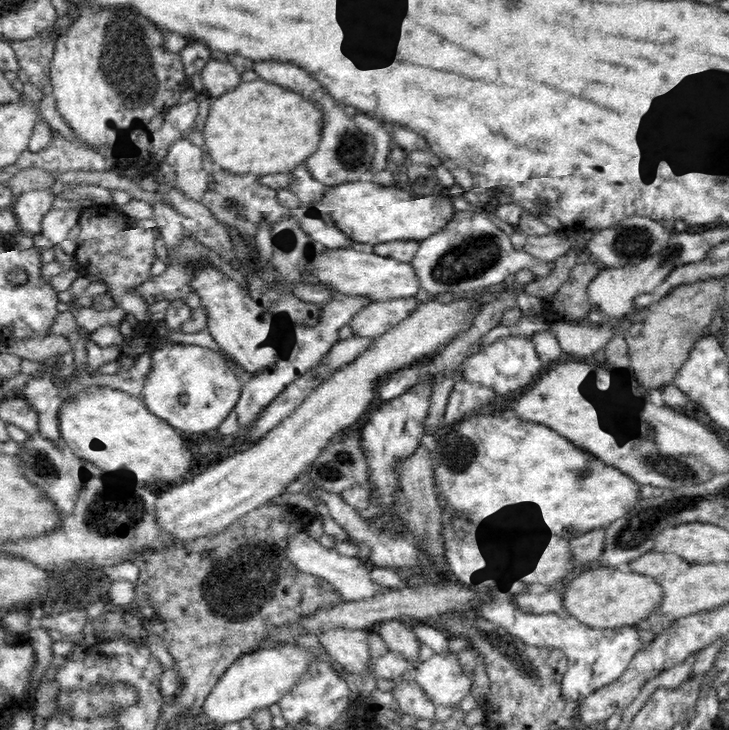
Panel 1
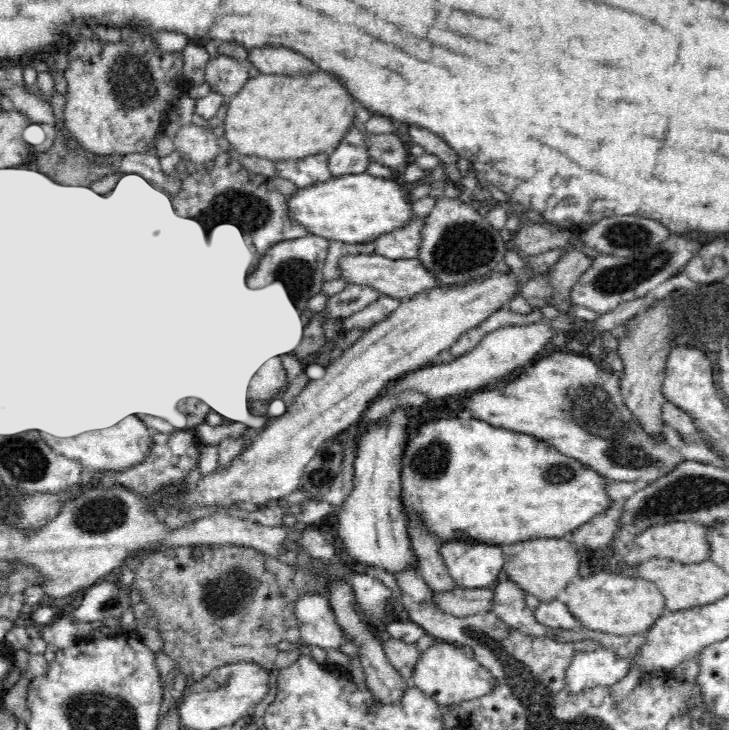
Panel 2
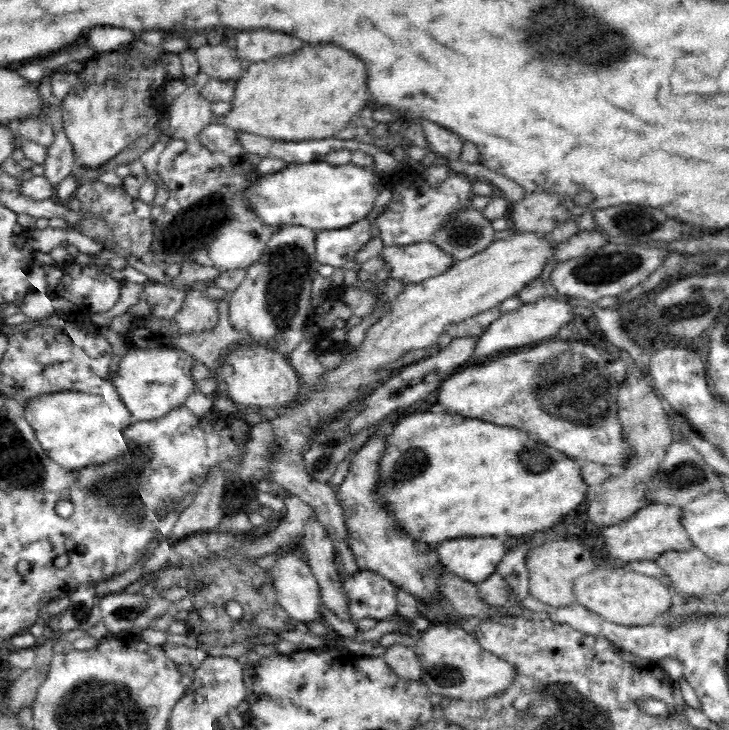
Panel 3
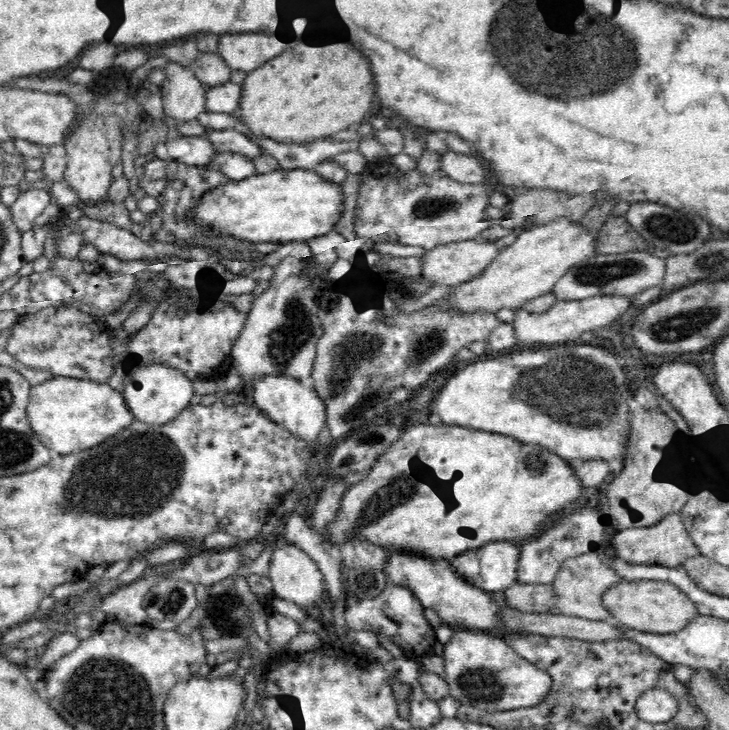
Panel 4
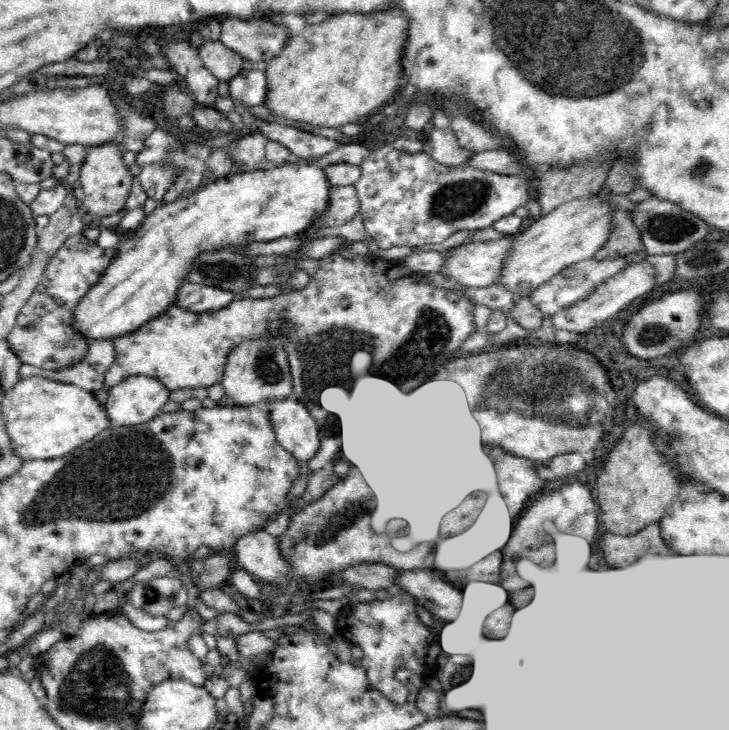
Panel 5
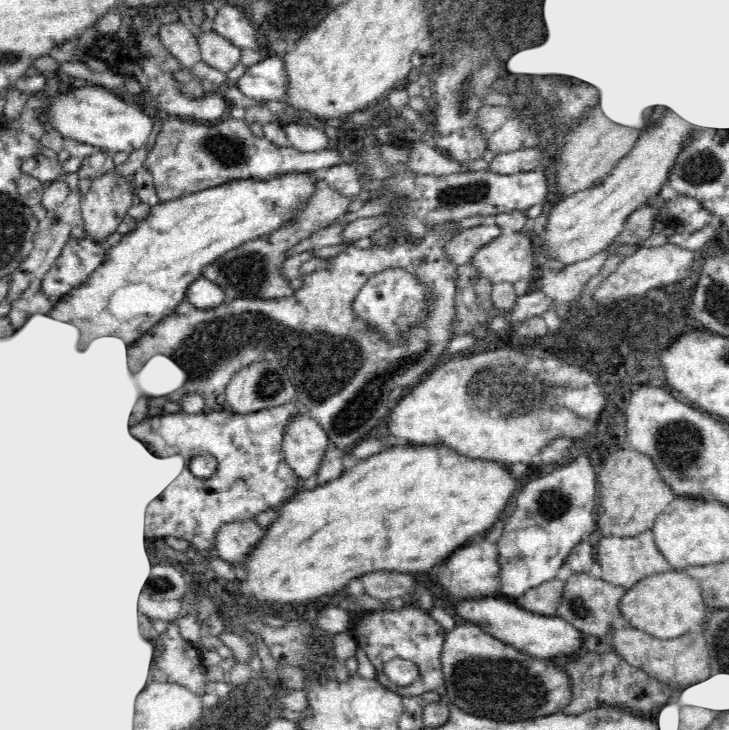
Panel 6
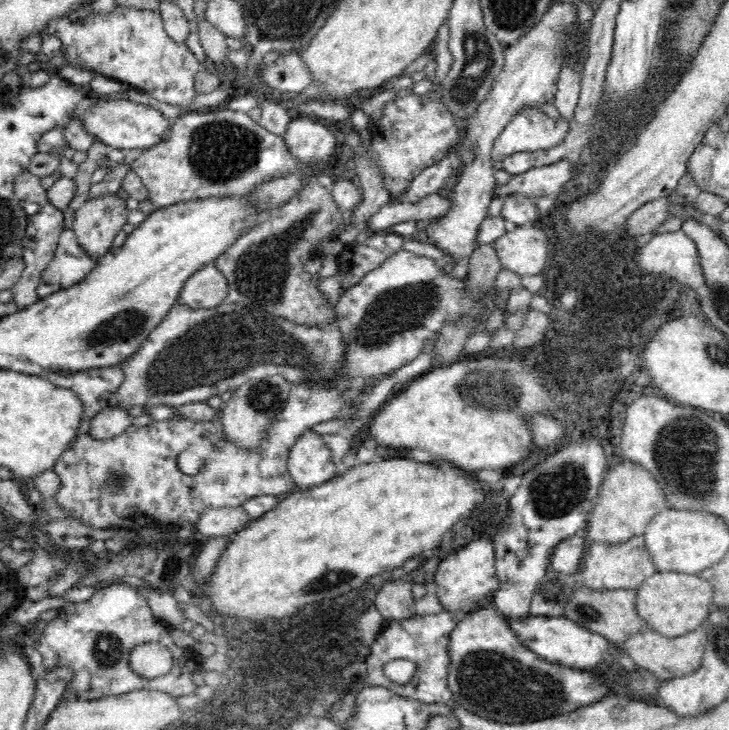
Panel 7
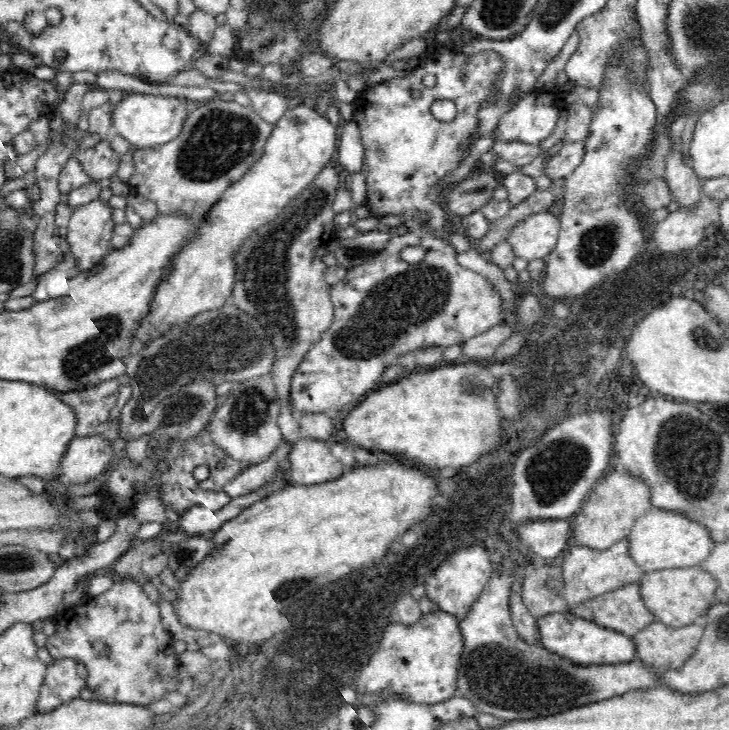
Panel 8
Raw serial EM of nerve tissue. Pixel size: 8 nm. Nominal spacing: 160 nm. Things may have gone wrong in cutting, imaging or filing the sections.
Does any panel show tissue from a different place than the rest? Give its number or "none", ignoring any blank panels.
none

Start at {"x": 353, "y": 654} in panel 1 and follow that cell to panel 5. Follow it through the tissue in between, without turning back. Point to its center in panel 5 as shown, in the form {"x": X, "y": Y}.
{"x": 259, "y": 554}

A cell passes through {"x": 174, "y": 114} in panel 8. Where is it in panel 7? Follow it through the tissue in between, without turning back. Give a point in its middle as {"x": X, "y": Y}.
{"x": 121, "y": 124}

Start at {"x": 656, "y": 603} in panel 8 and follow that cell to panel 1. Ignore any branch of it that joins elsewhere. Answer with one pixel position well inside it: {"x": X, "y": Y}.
{"x": 602, "y": 598}

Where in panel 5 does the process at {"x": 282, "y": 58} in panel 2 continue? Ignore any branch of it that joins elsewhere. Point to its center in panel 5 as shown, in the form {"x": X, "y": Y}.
{"x": 253, "y": 40}

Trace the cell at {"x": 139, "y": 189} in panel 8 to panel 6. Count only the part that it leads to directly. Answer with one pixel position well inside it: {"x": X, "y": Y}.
{"x": 189, "y": 157}

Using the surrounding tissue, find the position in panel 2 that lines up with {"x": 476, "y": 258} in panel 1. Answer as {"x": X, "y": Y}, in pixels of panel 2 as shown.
{"x": 465, "y": 260}

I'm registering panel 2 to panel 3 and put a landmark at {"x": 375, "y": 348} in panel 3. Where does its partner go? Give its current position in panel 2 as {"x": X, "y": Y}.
{"x": 379, "y": 357}

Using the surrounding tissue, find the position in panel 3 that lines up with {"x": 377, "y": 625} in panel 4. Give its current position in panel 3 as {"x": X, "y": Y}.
{"x": 362, "y": 619}

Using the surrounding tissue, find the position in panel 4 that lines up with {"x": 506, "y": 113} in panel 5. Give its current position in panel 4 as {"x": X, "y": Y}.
{"x": 495, "y": 116}

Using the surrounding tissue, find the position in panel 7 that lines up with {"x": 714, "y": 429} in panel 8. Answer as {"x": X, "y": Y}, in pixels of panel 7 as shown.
{"x": 718, "y": 436}

